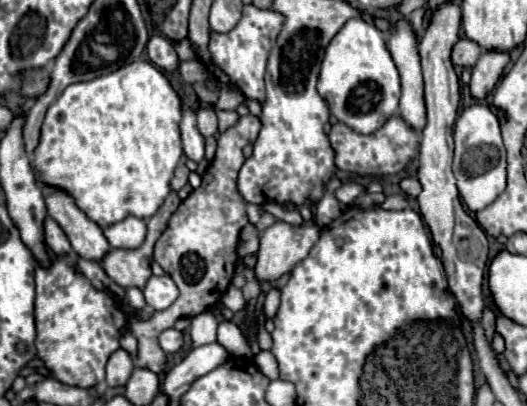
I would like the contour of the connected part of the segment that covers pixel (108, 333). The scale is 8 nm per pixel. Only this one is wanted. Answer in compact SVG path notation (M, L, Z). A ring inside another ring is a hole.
M58 256L50 268L36 266L36 350L56 380L82 388L100 384L104 380L104 366L110 354L120 348L120 336L126 332L126 326L128 316L122 306L114 302L110 294L96 290L88 278L78 274L68 256Z

